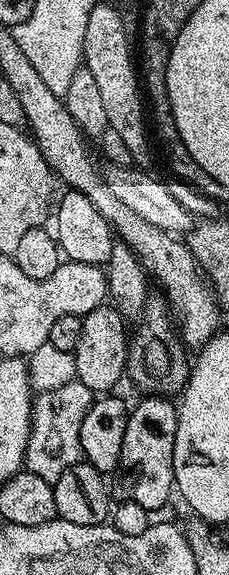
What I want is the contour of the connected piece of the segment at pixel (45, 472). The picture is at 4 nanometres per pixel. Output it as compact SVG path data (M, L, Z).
M76 380L55 391L40 392L34 397L32 428L29 431L24 463L28 471L52 485L59 480L59 474L63 470L84 459L81 442L82 424L94 399L95 394L90 388Z

